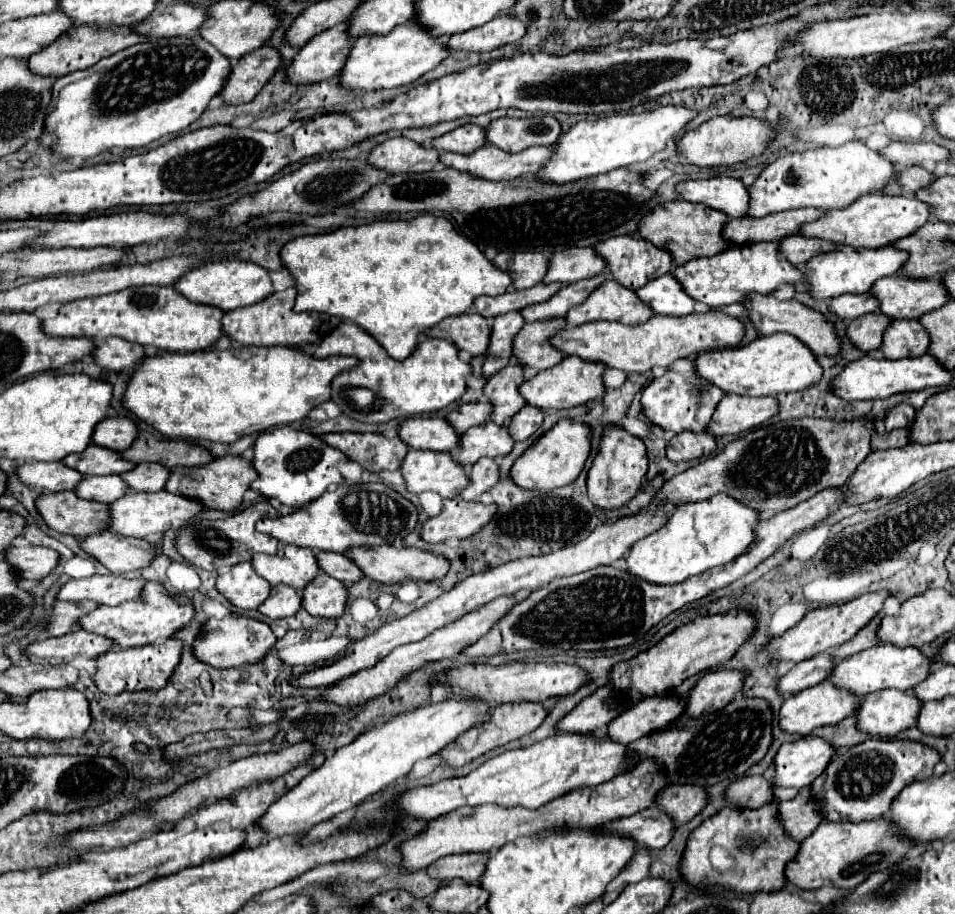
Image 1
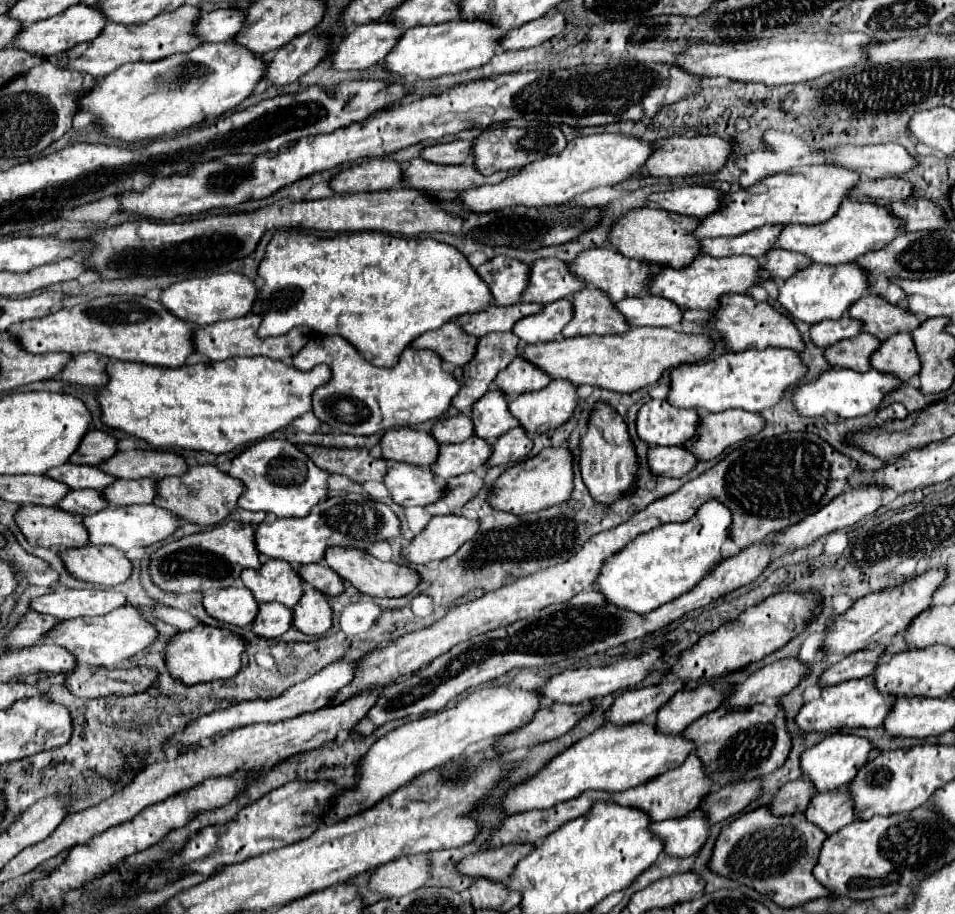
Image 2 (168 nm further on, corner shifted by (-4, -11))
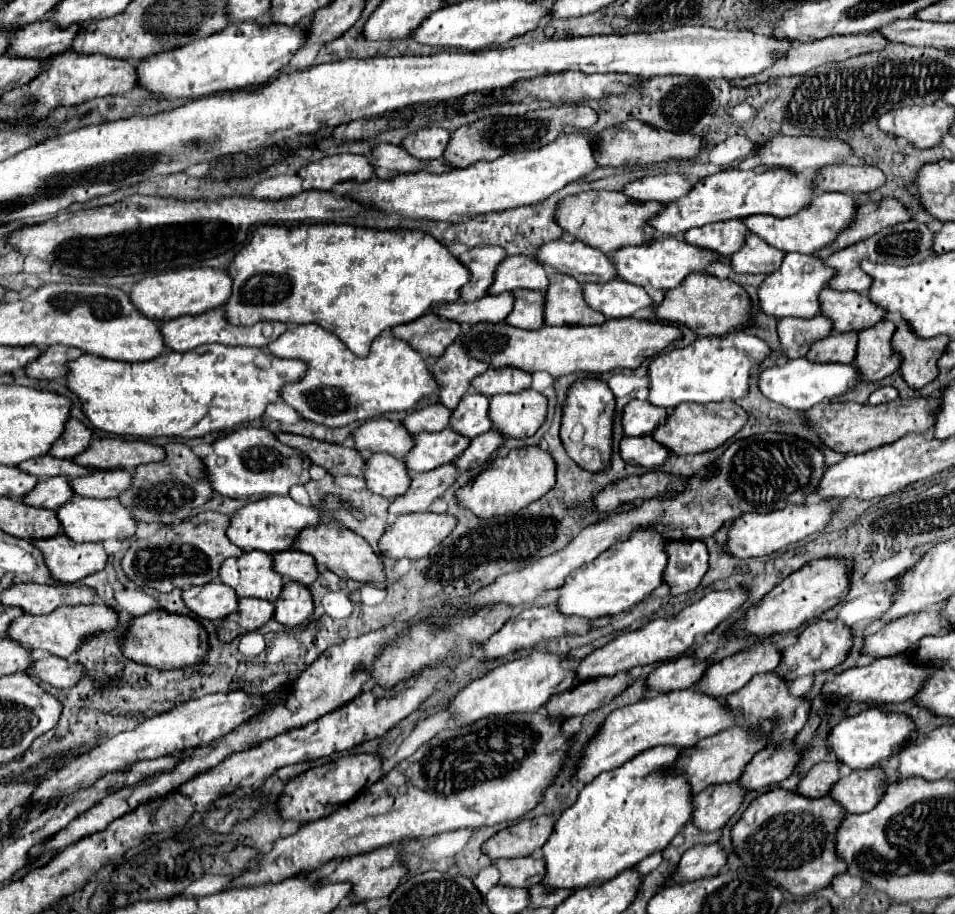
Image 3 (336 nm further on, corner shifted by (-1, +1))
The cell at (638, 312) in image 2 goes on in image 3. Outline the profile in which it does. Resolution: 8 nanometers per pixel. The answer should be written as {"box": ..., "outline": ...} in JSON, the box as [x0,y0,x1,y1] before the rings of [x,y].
{"box":[582,280,652,318],"outline":[[[610,280],[604,284],[582,284],[582,296],[592,310],[602,312],[606,318],[626,318],[640,308],[650,308],[652,298],[644,288],[624,280]]]}

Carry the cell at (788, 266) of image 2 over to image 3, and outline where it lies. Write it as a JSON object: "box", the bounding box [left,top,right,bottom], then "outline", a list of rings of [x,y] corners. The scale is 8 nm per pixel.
{"box":[730,234,784,274],"outline":[[[748,234],[744,246],[730,256],[730,266],[738,274],[772,274],[784,260],[784,254],[760,238]]]}

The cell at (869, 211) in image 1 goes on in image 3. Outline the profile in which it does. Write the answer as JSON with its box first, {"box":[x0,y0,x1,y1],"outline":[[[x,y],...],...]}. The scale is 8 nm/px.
{"box":[742,194,856,254],"outline":[[[818,194],[814,196],[814,200],[810,202],[810,206],[802,208],[798,214],[794,216],[786,216],[786,218],[776,218],[776,216],[748,216],[746,220],[742,220],[746,224],[746,228],[760,236],[766,244],[782,250],[782,252],[800,252],[800,254],[814,254],[816,250],[832,244],[832,240],[836,240],[838,232],[842,232],[850,222],[852,216],[856,212],[854,206],[854,198],[846,196],[846,194]]]}

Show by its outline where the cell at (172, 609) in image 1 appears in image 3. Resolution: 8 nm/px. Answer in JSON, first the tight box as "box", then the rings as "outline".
{"box":[6,604,118,658],"outline":[[[78,604],[78,606],[62,606],[56,608],[54,612],[46,614],[46,616],[32,616],[32,614],[22,614],[16,620],[12,620],[12,624],[6,630],[6,636],[14,642],[18,642],[20,646],[24,646],[26,650],[34,652],[34,650],[46,650],[54,656],[60,658],[68,658],[70,654],[74,654],[82,640],[90,634],[96,634],[100,630],[114,630],[118,626],[118,616],[112,608],[108,608],[106,604]]]}

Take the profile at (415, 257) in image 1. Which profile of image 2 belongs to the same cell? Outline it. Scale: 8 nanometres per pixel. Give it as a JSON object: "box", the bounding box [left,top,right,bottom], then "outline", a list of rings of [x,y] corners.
{"box":[253,232,493,366],"outline":[[[279,232],[267,246],[267,254],[259,264],[259,276],[265,278],[265,286],[259,290],[253,314],[263,314],[257,332],[261,338],[281,336],[293,326],[309,326],[321,334],[343,336],[375,366],[397,364],[403,350],[421,334],[493,304],[491,290],[455,246],[433,238],[403,238],[383,232],[339,234],[327,240],[301,232]]]}

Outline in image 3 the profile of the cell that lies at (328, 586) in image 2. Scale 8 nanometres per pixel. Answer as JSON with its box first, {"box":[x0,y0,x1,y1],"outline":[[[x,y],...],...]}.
{"box":[272,550,318,586],"outline":[[[284,550],[272,554],[272,566],[280,576],[296,580],[304,586],[312,584],[318,578],[316,562],[312,562],[310,556],[304,556],[302,552],[296,550]]]}

